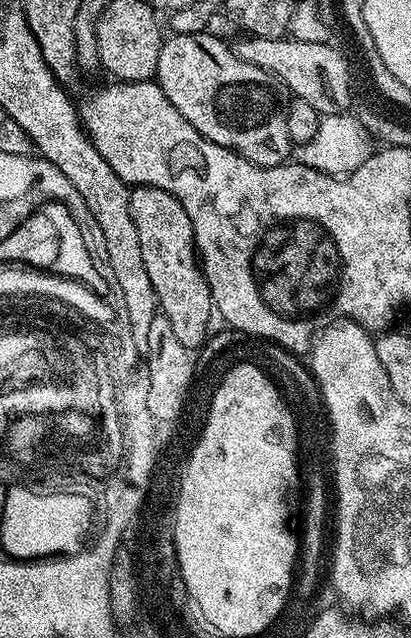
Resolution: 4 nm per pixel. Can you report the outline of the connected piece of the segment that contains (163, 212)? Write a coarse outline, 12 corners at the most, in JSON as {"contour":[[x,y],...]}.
{"contour":[[157,187],[130,217],[159,310],[200,349],[214,319],[190,217]]}

